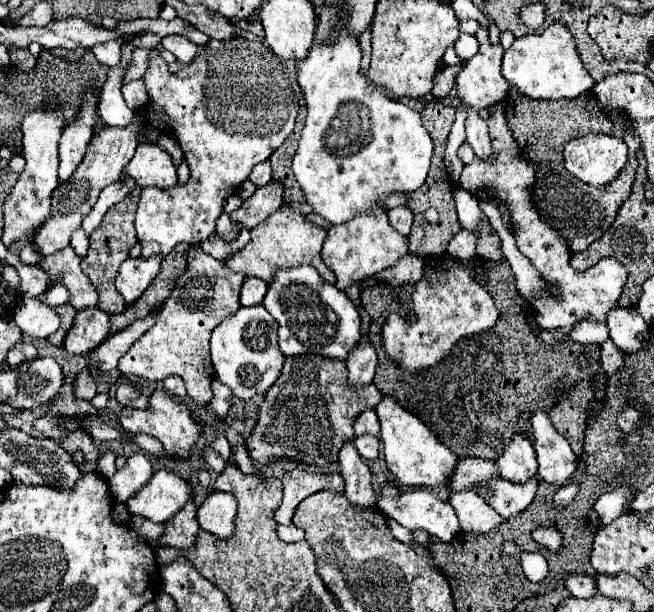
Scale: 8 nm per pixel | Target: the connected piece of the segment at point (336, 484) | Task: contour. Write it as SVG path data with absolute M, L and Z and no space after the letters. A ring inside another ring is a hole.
M294 469L282 479L284 487L284 497L280 507L276 509L276 523L290 525L292 515L300 501L304 501L308 495L316 491L334 491L334 493L344 493L344 479L340 473L328 473L328 475L318 475L318 473L306 473L300 469Z

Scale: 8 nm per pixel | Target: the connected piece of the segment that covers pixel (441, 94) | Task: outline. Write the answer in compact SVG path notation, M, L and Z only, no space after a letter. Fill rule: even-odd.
M452 65L452 67L444 67L436 73L434 77L434 89L432 95L438 99L446 99L450 95L450 91L454 89L456 83L456 75L462 71L462 65Z

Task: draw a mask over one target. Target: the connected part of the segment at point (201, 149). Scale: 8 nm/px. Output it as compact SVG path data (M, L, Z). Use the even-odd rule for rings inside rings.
M236 37L236 39L230 39L230 41L212 39L204 47L204 53L200 49L200 53L196 55L196 59L190 65L186 65L186 67L182 67L180 71L174 71L174 73L168 69L168 65L166 65L160 52L154 49L150 53L150 69L144 75L144 81L146 81L148 95L150 95L150 101L146 103L146 111L150 115L154 115L152 111L156 111L160 107L160 109L164 109L172 117L172 127L178 133L178 143L180 143L180 147L182 147L182 151L186 155L188 167L190 167L190 179L188 179L186 185L174 185L170 189L160 189L157 187L146 187L142 189L140 203L138 203L138 217L136 217L136 235L138 235L138 243L142 245L142 257L152 257L152 255L168 255L178 243L200 243L200 241L208 239L216 231L216 219L222 213L222 203L226 201L226 197L234 195L238 191L240 183L250 175L250 171L254 169L254 165L266 161L286 141L286 137L292 133L294 121L296 121L296 115L298 115L298 109L300 109L302 91L300 91L298 81L296 81L296 63L294 61L286 63L286 59L278 59L278 55L274 55L270 51L270 47L266 47L262 41L252 41L248 37Z

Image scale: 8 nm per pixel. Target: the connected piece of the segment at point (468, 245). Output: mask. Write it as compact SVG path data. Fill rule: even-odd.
M462 229L448 243L448 255L454 255L456 259L462 259L462 261L472 261L478 255L476 253L476 243L478 243L478 233Z

